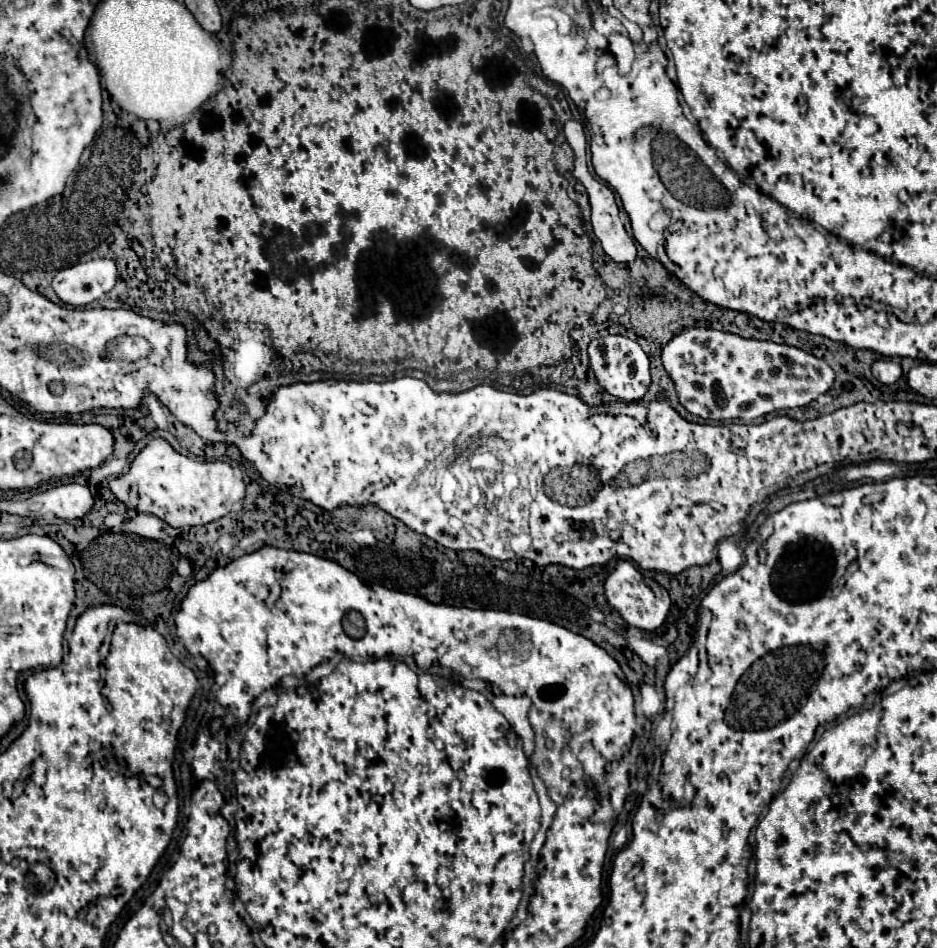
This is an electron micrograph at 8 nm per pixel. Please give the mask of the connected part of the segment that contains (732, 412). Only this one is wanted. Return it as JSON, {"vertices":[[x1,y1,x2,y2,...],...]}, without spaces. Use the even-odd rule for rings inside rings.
{"vertices":[[692,328,674,336,662,350,662,364,668,370,670,378,676,384,680,402,692,416,704,421,721,422,742,418,750,421,758,416,766,416,772,410,806,406,816,400,820,394,828,392,834,384,834,370,820,358,798,350,786,344,758,342,750,338,740,338,736,334,710,330,710,328]]}

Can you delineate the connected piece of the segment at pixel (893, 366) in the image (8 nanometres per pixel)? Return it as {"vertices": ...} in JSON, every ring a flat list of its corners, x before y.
{"vertices":[[878,358,874,362,874,378,880,380,882,384,894,384,902,376,902,366,894,360,882,360]]}

